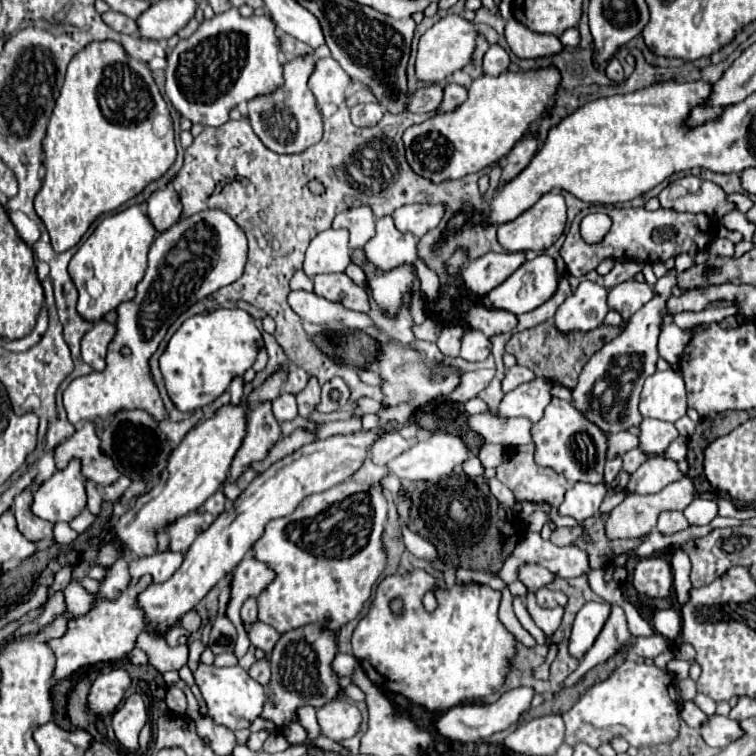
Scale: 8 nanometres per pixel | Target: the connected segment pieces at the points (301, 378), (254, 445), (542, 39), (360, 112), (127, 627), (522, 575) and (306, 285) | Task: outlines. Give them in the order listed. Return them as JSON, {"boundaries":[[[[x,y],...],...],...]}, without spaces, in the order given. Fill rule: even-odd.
{"boundaries":[[[[291,367],[287,373],[287,379],[283,383],[283,391],[285,393],[299,393],[301,389],[305,389],[309,381],[309,375],[305,373],[303,367]]],[[[263,401],[255,405],[247,419],[247,435],[231,465],[231,481],[237,481],[237,477],[253,461],[265,459],[273,443],[279,441],[279,437],[281,437],[281,429],[271,411],[271,401]]],[[[515,19],[507,21],[505,37],[507,37],[507,43],[509,43],[511,51],[521,59],[549,57],[549,55],[555,55],[563,49],[563,45],[557,37],[535,33]]],[[[363,103],[351,109],[351,121],[357,127],[375,127],[383,117],[383,109],[377,103]]],[[[143,575],[137,585],[127,587],[127,591],[117,599],[117,601],[101,601],[93,613],[87,613],[85,617],[79,617],[77,621],[69,623],[69,629],[65,637],[51,641],[51,649],[57,655],[57,665],[55,665],[55,679],[65,679],[73,671],[85,667],[85,665],[95,665],[101,661],[117,661],[123,659],[129,651],[135,649],[137,635],[145,631],[147,621],[145,621],[145,611],[137,605],[137,595],[147,589],[153,583],[151,575]]],[[[521,565],[517,571],[519,581],[527,587],[529,593],[535,593],[539,587],[545,587],[549,581],[553,581],[553,573],[549,573],[541,565]]],[[[297,271],[291,279],[291,289],[303,289],[303,291],[313,291],[313,281],[303,273],[303,271]]]]}

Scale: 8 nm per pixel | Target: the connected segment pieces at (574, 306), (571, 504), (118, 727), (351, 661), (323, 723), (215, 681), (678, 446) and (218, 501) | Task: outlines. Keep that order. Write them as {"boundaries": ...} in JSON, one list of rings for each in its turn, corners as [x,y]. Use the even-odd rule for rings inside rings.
{"boundaries":[[[[583,281],[577,291],[563,301],[555,311],[553,325],[559,333],[567,335],[571,331],[593,331],[597,329],[609,307],[607,307],[607,289],[595,281]]],[[[577,481],[565,493],[563,503],[559,505],[559,513],[569,515],[569,517],[573,517],[581,523],[581,521],[585,521],[587,517],[593,517],[599,511],[605,493],[607,493],[607,489],[605,489],[603,483]]],[[[137,693],[127,697],[124,704],[112,715],[112,727],[117,741],[131,751],[137,749],[137,737],[145,723],[147,723],[145,703],[143,703],[141,695],[137,695]]],[[[337,653],[335,661],[333,661],[333,669],[341,675],[341,677],[351,677],[357,669],[357,659],[353,655],[343,655],[343,653]]],[[[337,699],[321,707],[317,711],[317,719],[319,719],[321,733],[333,741],[351,739],[361,727],[359,709],[345,699]]],[[[201,663],[193,675],[195,675],[195,683],[199,685],[201,695],[207,703],[209,717],[215,723],[237,731],[237,729],[247,729],[261,715],[263,703],[267,699],[265,687],[261,683],[257,683],[255,679],[251,679],[243,667],[239,667],[239,665],[215,667],[215,665],[203,665]]],[[[679,435],[679,437],[669,445],[669,449],[667,449],[667,453],[665,453],[663,457],[673,459],[673,461],[681,461],[681,459],[685,459],[685,457],[687,457],[687,439]]],[[[217,491],[213,497],[209,497],[203,505],[201,505],[201,511],[209,511],[213,513],[215,517],[221,515],[225,511],[225,505],[227,505],[227,497],[223,491]]]]}

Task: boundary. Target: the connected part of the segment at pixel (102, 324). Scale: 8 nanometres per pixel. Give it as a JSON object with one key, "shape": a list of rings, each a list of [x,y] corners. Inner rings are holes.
{"shape":[[[99,321],[95,323],[81,339],[81,355],[83,361],[89,363],[95,371],[105,369],[105,353],[111,337],[115,335],[115,325],[109,321]]]}

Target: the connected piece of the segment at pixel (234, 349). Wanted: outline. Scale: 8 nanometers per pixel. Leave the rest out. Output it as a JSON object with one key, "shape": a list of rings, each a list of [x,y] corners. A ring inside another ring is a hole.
{"shape":[[[215,309],[207,315],[189,317],[169,339],[159,359],[165,389],[179,411],[195,411],[221,397],[235,377],[253,367],[263,347],[255,319],[243,309]]]}

